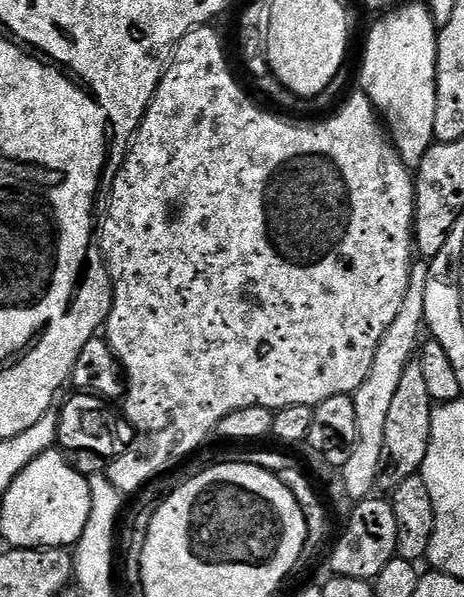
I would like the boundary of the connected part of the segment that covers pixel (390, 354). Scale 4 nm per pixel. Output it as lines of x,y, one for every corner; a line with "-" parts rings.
413,283
405,291
405,299
401,299
401,308
397,310
393,323
389,323
389,331
381,335
381,343
377,347
377,355
373,355
373,367
369,367
365,383
361,383
361,387
353,395
357,407
359,438
357,447
353,447
353,455
349,455
349,463
341,466
345,491
350,495
352,502
365,501
376,492
381,443
385,443
385,418
389,416
389,403
397,391
401,371
405,371
407,362
412,360
413,354
420,348
421,338
424,336
422,333
425,333
424,311
425,284

